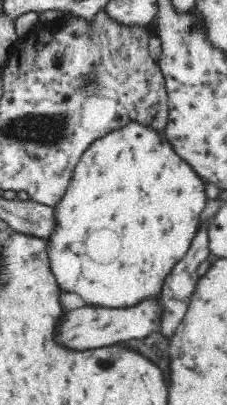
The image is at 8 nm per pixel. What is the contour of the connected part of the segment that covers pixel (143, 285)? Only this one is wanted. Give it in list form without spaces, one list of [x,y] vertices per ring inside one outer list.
[[[129,121],[127,125],[123,125],[115,131],[110,131],[87,147],[81,155],[79,163],[75,166],[71,184],[67,187],[66,194],[62,198],[57,205],[52,207],[53,219],[56,224],[53,235],[47,240],[47,257],[50,270],[62,291],[77,293],[77,295],[83,297],[85,303],[107,308],[134,307],[141,301],[145,301],[145,299],[149,299],[149,297],[153,297],[153,295],[157,295],[162,291],[165,278],[191,247],[191,242],[198,231],[199,215],[205,209],[208,201],[205,181],[188,162],[175,153],[172,144],[167,141],[166,135],[136,121]]]

